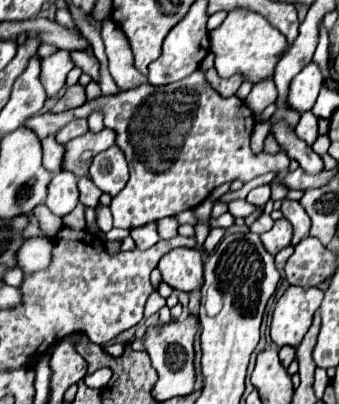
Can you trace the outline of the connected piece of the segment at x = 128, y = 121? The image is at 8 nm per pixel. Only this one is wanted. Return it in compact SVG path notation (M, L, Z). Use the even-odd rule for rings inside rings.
M194 71L194 75L188 75L186 79L166 85L166 87L148 87L148 83L140 85L138 89L132 91L120 91L114 97L100 97L94 101L86 101L82 107L74 111L64 111L62 115L54 113L42 113L26 119L22 125L30 131L34 131L40 139L46 135L58 133L64 123L80 117L88 117L90 111L102 109L104 111L104 121L106 125L118 125L116 133L116 145L122 149L126 155L126 161L130 165L130 181L126 187L112 199L110 211L114 217L114 227L122 229L136 229L146 223L164 219L164 217L174 217L180 211L194 209L198 207L210 193L212 189L220 187L222 183L240 179L240 181L250 181L262 173L276 171L280 175L288 173L290 159L282 155L282 150L278 155L252 155L250 151L250 133L254 129L254 115L252 111L240 101L238 97L220 97L204 79L204 71Z

